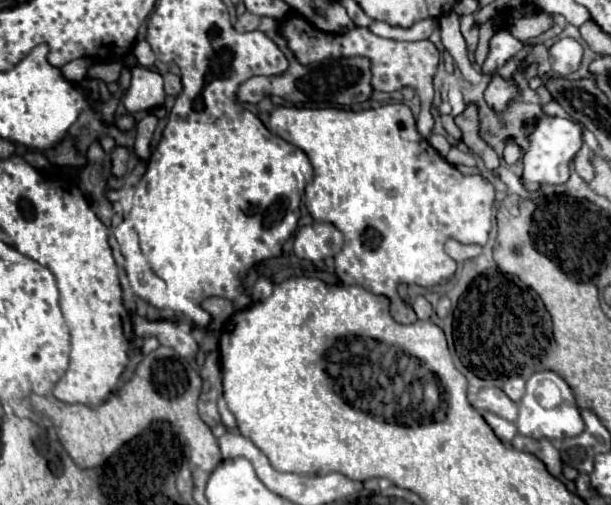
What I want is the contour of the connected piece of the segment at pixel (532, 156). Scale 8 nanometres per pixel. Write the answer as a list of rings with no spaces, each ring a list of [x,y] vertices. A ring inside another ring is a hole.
[[[540,116],[532,122],[532,134],[528,136],[528,148],[522,154],[522,186],[528,192],[540,190],[544,184],[566,184],[570,178],[570,168],[572,162],[582,148],[582,128],[580,124],[568,120],[568,118],[558,118],[558,116]]]

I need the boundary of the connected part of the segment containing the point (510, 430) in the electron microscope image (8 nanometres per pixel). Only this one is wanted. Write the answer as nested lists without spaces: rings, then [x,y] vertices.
[[[482,410],[480,414],[482,414],[484,420],[488,422],[488,426],[494,430],[494,434],[500,438],[500,442],[510,448],[510,442],[512,442],[512,438],[514,438],[516,432],[518,432],[516,426],[514,426],[514,422],[508,422],[508,420],[504,420],[504,418],[500,418],[500,416],[492,414],[492,412],[486,412],[486,410]]]

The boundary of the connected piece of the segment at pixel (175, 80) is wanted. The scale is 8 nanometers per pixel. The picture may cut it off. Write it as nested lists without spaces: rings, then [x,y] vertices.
[[[164,74],[164,90],[166,90],[168,96],[178,96],[182,92],[180,76],[176,76],[176,74]]]

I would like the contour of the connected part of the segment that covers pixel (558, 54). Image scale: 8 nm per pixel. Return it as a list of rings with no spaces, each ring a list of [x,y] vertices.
[[[558,38],[550,48],[550,64],[558,76],[576,72],[582,62],[582,46],[574,38]]]

